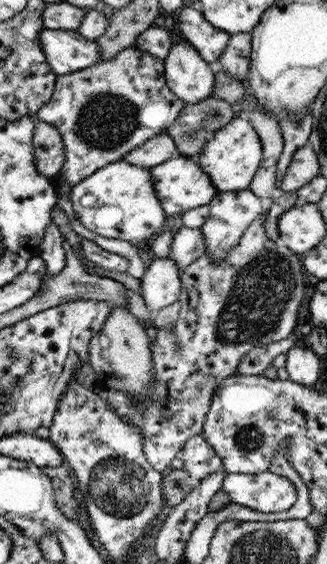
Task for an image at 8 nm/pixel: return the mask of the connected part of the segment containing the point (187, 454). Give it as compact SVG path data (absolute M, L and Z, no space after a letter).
M201 434L191 437L186 442L180 457L184 461L185 470L189 472L195 484L199 484L203 478L222 468L221 458Z

